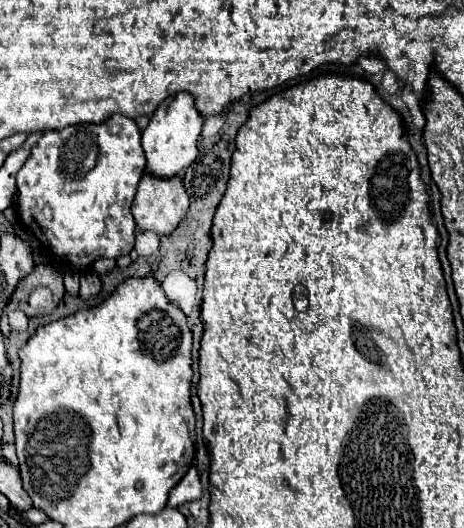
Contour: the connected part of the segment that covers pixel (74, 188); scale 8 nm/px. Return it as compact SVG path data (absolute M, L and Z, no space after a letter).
M115 114L105 124L81 124L65 130L51 130L37 140L29 158L17 172L17 214L57 262L65 262L69 268L83 272L99 258L115 260L133 250L135 220L131 204L143 172L145 154L141 148L141 130L131 118Z

